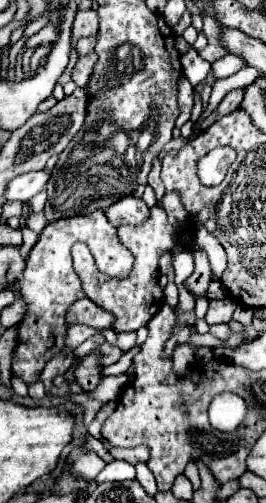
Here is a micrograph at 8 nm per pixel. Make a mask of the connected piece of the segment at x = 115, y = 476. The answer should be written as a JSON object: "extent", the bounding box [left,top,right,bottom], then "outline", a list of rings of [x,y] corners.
{"extent":[90,460,136,485],"outline":[[[112,460],[104,472],[98,474],[98,480],[95,480],[90,485],[100,484],[100,482],[124,482],[124,480],[132,480],[136,476],[134,466],[126,460]]]}

